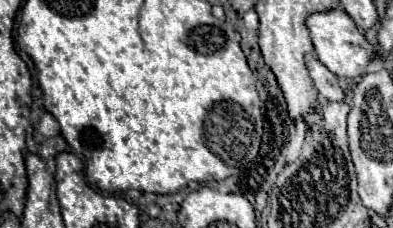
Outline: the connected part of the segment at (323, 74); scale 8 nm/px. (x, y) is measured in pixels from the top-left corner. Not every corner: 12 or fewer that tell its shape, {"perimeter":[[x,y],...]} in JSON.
{"perimeter":[[316,57],[306,65],[318,93],[328,101],[344,101],[338,77]]}

